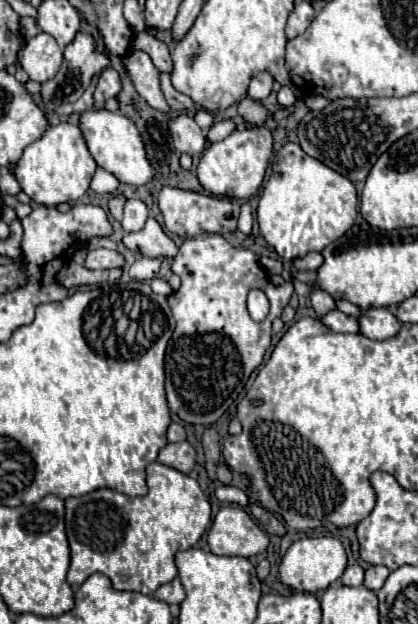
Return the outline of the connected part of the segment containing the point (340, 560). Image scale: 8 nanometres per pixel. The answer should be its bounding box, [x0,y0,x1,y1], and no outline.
[277,537,347,593]

